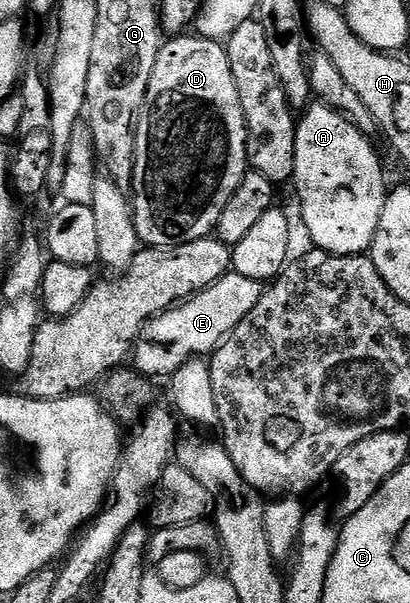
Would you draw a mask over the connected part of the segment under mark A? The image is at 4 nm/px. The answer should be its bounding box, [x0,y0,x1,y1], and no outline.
[294,104,388,255]

